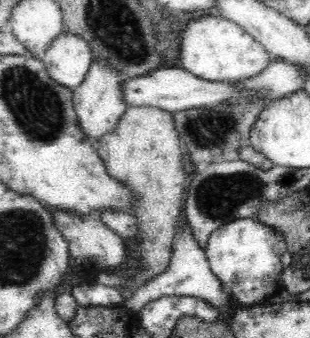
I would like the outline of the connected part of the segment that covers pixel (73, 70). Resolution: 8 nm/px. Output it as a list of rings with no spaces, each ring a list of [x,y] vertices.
[[[68,30],[49,43],[40,59],[52,81],[72,90],[84,81],[94,60],[86,39]]]

